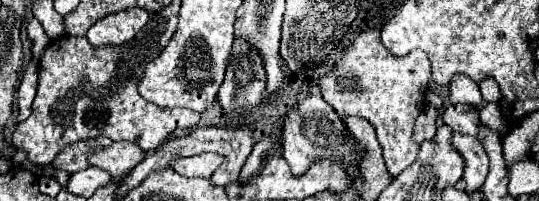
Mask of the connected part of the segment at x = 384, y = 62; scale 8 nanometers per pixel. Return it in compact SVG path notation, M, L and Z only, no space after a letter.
M379 30L363 32L355 38L343 58L335 62L335 68L321 76L319 88L327 104L331 104L341 118L361 116L367 118L377 132L377 140L383 148L383 158L391 176L399 176L419 152L419 144L413 142L413 126L421 110L425 108L425 90L431 80L431 62L423 50L413 50L407 58L395 58L381 44Z

